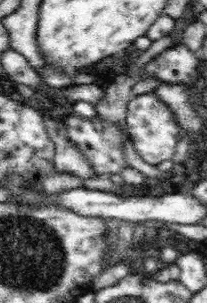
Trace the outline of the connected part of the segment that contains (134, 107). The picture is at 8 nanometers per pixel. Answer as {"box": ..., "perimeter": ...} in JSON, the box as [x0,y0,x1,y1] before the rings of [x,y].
{"box":[126,94,181,165],"perimeter":[[[141,94],[130,98],[126,110],[126,134],[130,136],[130,146],[134,146],[134,154],[142,158],[148,164],[157,165],[164,160],[171,160],[176,152],[176,145],[181,140],[179,135],[179,125],[174,121],[173,112],[169,106],[158,98],[154,100],[153,94]]]}

